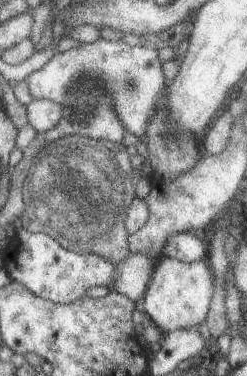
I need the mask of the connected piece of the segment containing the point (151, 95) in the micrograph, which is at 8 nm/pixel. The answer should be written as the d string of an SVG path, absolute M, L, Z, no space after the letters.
M99 37L94 42L78 43L76 48L70 48L66 52L54 53L39 70L32 71L23 80L31 99L46 99L59 103L64 98L64 92L71 88L76 80L82 78L96 78L110 98L116 118L124 126L125 132L143 137L146 124L158 106L156 100L162 90L165 90L157 48L128 46L120 40L111 41Z

